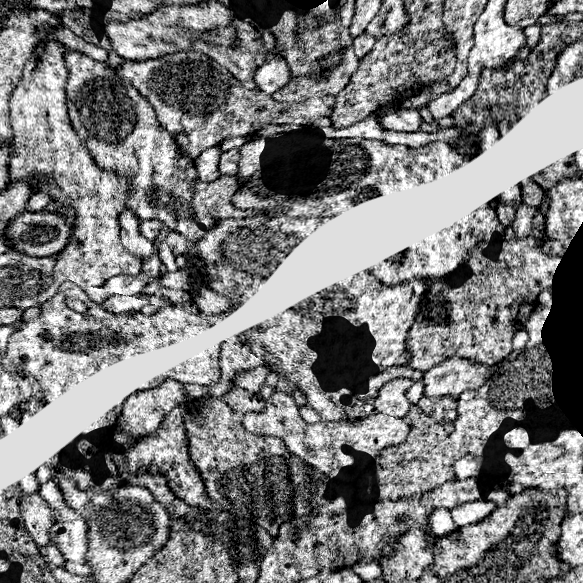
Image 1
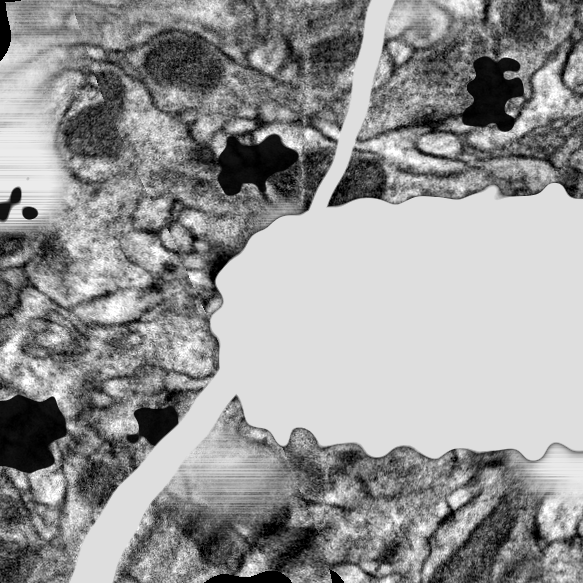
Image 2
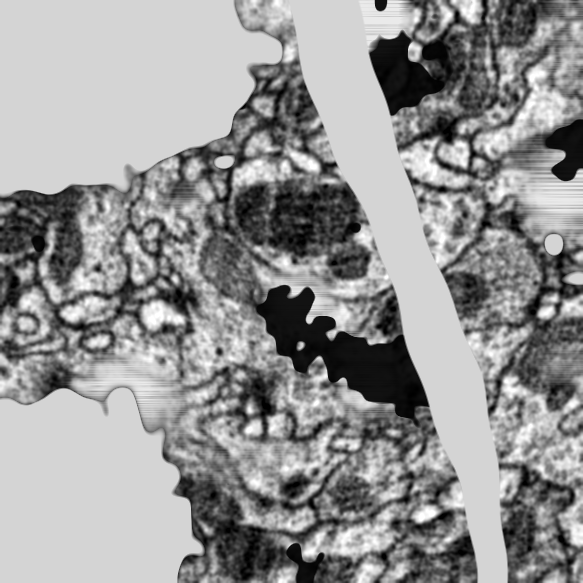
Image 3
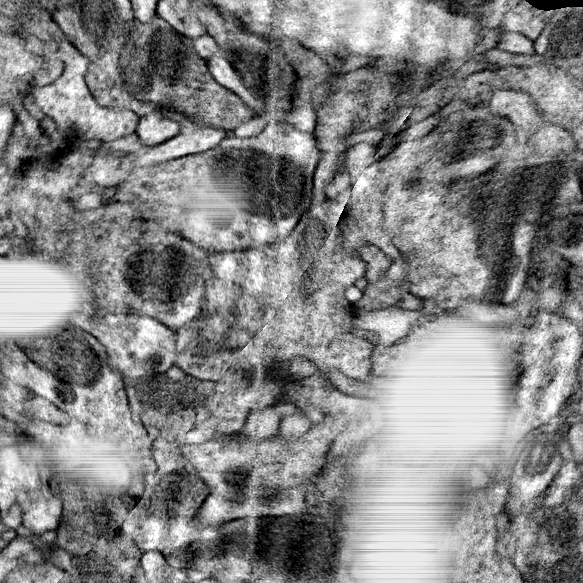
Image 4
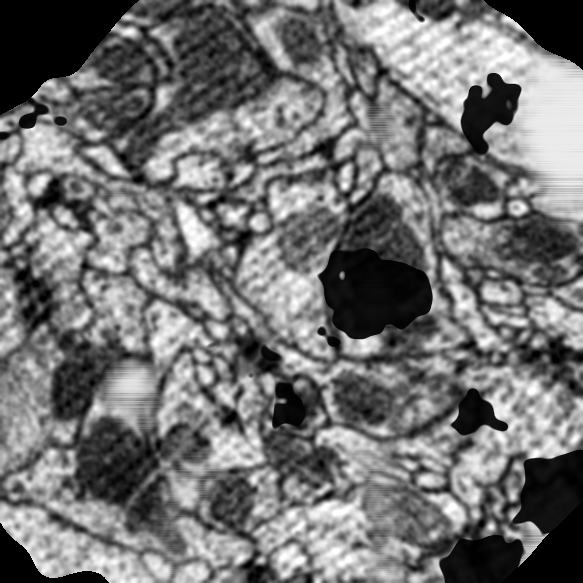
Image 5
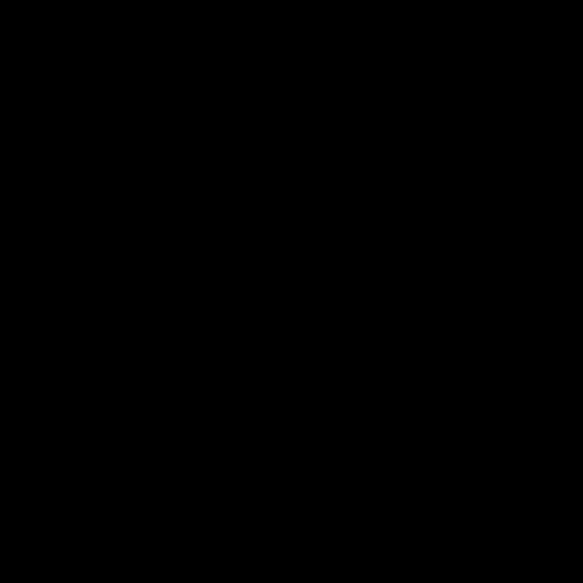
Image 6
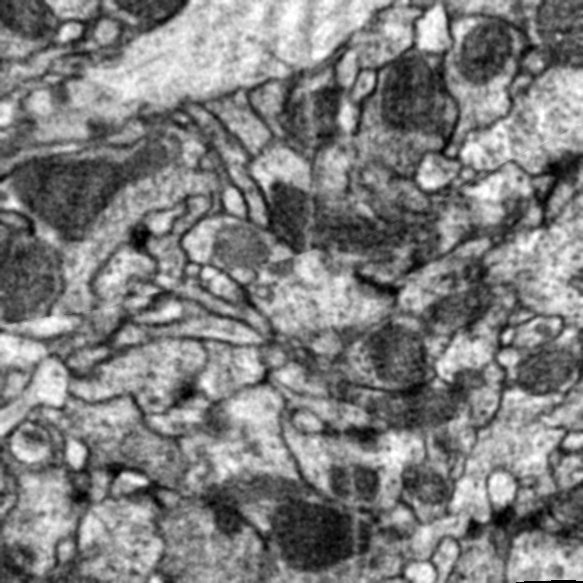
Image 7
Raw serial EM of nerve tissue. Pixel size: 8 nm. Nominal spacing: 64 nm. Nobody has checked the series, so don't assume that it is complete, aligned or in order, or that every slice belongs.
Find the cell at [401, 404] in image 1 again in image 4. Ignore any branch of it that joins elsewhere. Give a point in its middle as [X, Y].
[302, 308]

